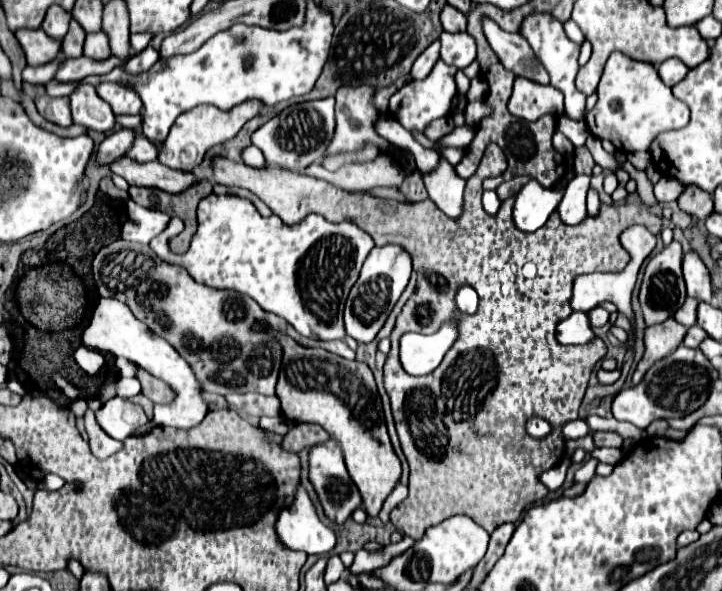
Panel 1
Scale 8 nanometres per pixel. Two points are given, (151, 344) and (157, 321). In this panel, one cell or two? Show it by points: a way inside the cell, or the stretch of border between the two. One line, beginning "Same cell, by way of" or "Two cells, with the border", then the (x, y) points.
Two cells, with the border (123, 303), (130, 308), (134, 317), (143, 321), (152, 330), (152, 333), (163, 337), (168, 343), (171, 343), (174, 349), (187, 362)

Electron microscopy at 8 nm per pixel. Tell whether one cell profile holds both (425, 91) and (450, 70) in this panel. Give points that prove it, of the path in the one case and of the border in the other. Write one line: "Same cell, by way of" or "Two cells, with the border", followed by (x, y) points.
Same cell, by way of (438, 78)

